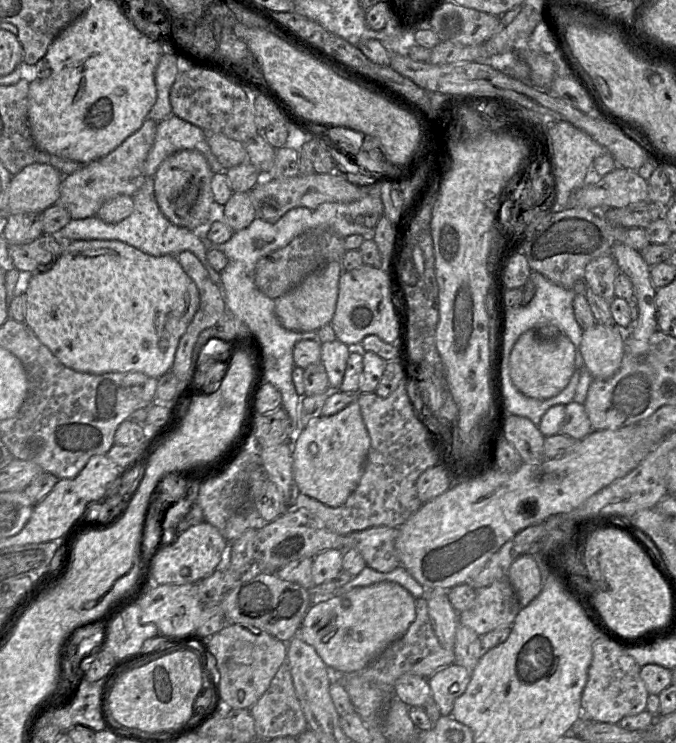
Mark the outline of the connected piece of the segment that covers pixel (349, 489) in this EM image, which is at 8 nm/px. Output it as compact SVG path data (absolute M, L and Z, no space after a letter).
M357 401L334 415L322 415L310 421L295 434L291 442L293 442L293 477L299 492L330 507L343 505L359 484L371 444Z

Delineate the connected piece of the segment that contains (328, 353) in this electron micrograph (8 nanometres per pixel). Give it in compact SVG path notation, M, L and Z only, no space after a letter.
M338 339L321 344L321 363L325 367L331 390L340 389L350 354L350 347Z

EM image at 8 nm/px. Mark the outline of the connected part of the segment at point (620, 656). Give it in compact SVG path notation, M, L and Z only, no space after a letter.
M603 637L593 643L592 652L587 683L581 696L583 715L592 721L617 724L626 716L645 711L649 693L640 677L641 667L637 662L625 650Z

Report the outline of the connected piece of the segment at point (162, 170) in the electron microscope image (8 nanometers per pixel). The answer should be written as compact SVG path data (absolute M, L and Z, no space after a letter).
M181 150L178 151L170 156L168 156L158 167L155 175L153 176L153 183L154 183L154 195L157 201L157 204L161 210L161 212L164 214L164 216L173 224L179 226L179 227L183 227L183 228L187 228L191 231L203 231L204 228L209 224L209 222L217 217L217 209L221 208L223 206L217 206L214 198L213 198L213 193L212 193L212 189L211 189L211 180L213 178L213 171L210 167L210 165L208 164L205 156L200 153L199 151L196 150Z

